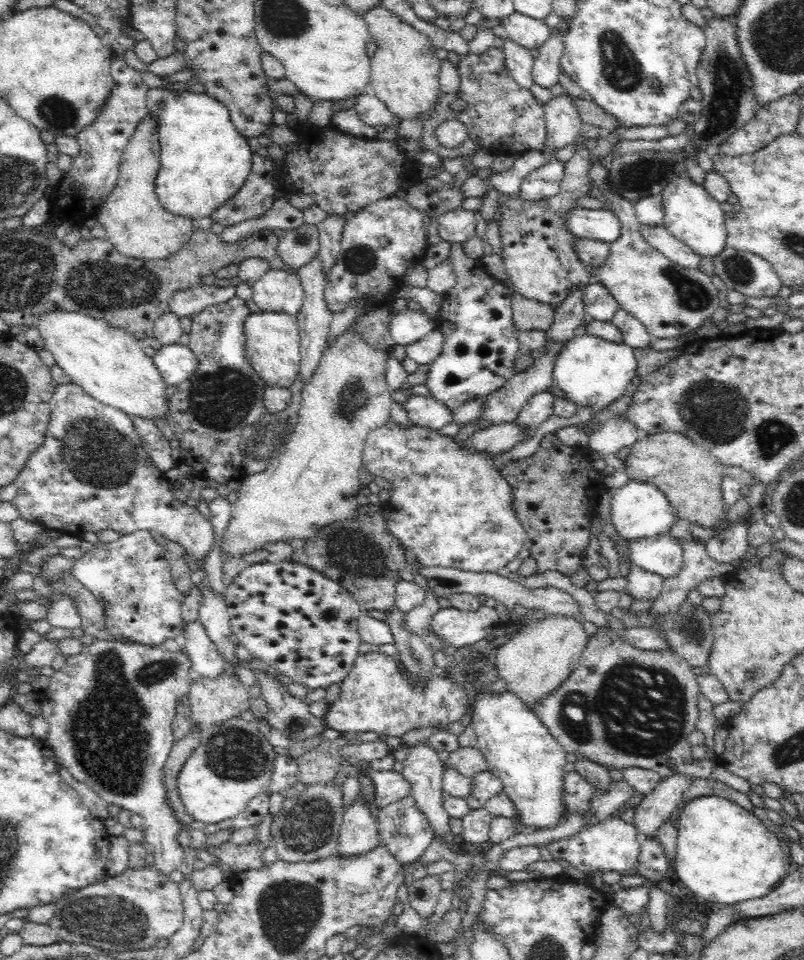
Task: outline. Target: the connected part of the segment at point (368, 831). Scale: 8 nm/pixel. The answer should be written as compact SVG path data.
M364 794L343 810L343 822L338 837L338 853L342 856L358 856L370 852L381 843L377 820L371 814Z

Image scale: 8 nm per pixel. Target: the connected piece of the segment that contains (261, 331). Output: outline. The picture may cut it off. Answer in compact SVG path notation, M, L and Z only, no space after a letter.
M259 311L246 316L243 323L245 358L267 386L290 386L299 373L301 352L300 330L295 316L286 313Z

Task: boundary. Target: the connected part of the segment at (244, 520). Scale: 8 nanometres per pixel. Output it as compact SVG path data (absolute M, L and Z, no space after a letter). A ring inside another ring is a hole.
M356 318L332 343L327 342L327 348L322 350L318 360L318 368L314 368L314 374L303 386L299 421L286 446L270 460L266 470L241 479L241 487L237 490L239 497L232 505L232 516L224 533L223 556L229 552L229 556L240 559L248 552L261 550L270 541L308 539L318 532L318 528L356 514L356 496L363 486L358 478L358 468L363 465L365 438L391 419L395 402L386 380L391 352L374 349L374 345L364 341L362 334L364 331L358 327Z

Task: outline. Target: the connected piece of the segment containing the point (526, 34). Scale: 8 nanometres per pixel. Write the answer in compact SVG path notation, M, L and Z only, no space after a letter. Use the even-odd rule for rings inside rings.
M518 11L501 20L501 25L507 30L508 38L524 48L540 48L551 34L551 28L538 20L524 16Z

